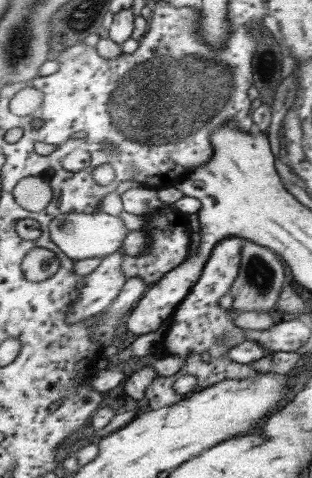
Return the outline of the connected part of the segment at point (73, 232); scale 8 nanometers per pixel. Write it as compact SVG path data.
M100 211L93 214L61 214L52 221L50 226L51 242L74 261L105 258L118 252L129 233L125 222L121 218Z

